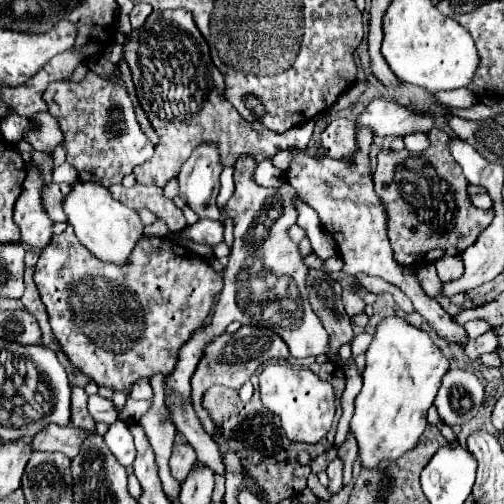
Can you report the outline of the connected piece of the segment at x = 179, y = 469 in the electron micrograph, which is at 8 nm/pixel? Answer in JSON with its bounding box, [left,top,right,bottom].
[170,444,196,484]

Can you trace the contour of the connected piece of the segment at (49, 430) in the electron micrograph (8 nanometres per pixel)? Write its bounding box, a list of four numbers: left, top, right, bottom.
[32,424,90,458]

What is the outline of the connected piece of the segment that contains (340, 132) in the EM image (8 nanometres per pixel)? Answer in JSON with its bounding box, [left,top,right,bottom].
[320,118,358,162]

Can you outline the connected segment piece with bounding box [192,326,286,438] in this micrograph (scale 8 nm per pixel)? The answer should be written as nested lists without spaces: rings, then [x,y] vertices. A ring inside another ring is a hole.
[[[242,326],[236,334],[222,334],[218,336],[206,350],[204,350],[204,356],[202,360],[198,362],[198,368],[192,376],[192,408],[196,412],[196,416],[200,418],[204,430],[212,436],[212,438],[218,438],[222,434],[220,426],[208,416],[208,412],[200,406],[200,398],[202,394],[214,386],[214,384],[222,384],[222,386],[228,386],[228,388],[234,388],[238,390],[244,382],[250,380],[250,376],[258,370],[260,364],[272,360],[272,358],[286,358],[286,346],[284,342],[280,340],[280,336],[276,336],[272,330],[268,328],[258,328],[258,326]]]

